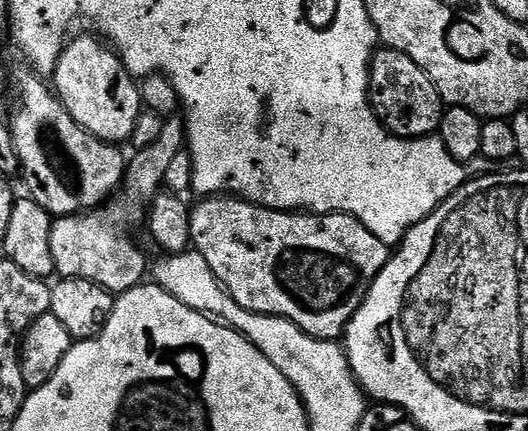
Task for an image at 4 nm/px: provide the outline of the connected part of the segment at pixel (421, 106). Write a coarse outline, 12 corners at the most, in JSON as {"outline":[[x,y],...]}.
{"outline":[[404,52],[370,60],[370,107],[396,138],[441,127],[444,103]]}

